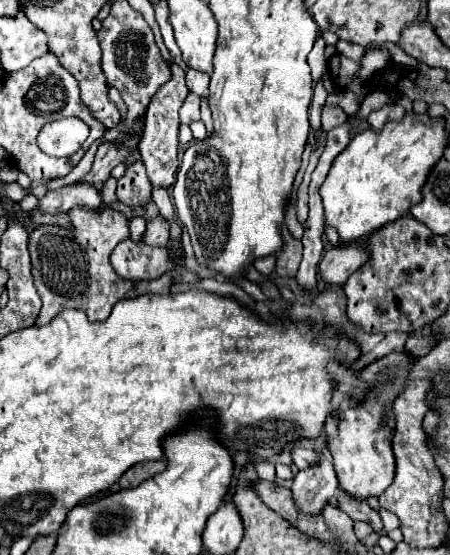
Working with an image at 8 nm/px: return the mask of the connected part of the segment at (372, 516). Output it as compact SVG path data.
M338 493L338 501L340 501L340 509L342 509L348 517L352 517L354 521L364 521L364 523L368 523L376 533L382 531L380 515L378 515L378 511L374 511L368 503L356 501L356 499L348 497L346 493Z

